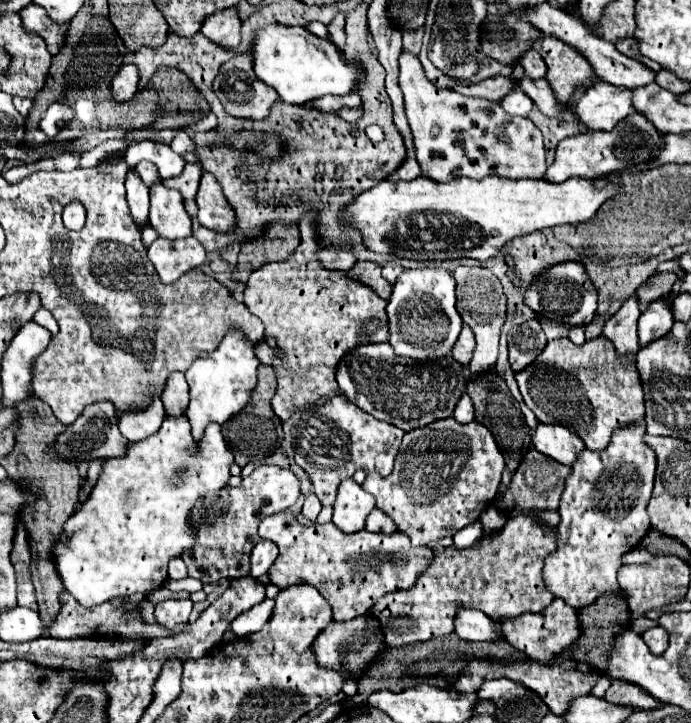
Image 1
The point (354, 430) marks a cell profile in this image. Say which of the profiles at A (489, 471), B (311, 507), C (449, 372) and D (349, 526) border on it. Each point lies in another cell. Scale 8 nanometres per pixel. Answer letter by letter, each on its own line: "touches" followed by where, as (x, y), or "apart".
A: touches (393, 463)
B: touches (318, 498)
C: touches (371, 414)
D: touches (337, 488)

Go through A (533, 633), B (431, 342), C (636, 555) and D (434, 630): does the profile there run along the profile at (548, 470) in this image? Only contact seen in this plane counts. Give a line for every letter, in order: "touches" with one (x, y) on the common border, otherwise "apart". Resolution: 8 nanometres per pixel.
A: apart
B: apart
C: apart
D: touches (533, 515)

